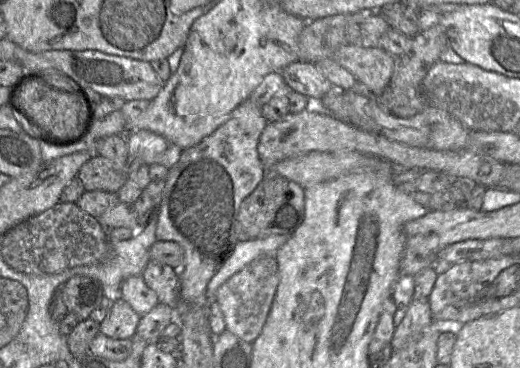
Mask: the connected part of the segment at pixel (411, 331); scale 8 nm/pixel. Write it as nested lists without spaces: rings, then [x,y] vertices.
[[[428,299],[412,300],[401,323],[395,328],[390,345],[393,352],[415,340],[433,321]]]

